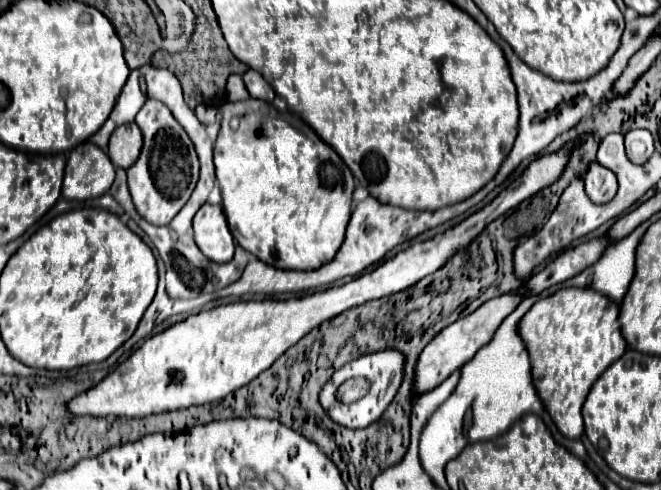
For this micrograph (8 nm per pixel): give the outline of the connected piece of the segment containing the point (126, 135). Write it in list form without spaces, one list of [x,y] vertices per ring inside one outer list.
[[[126,123],[112,133],[108,143],[108,155],[116,167],[128,169],[136,161],[140,147],[142,147],[142,133],[138,125]]]

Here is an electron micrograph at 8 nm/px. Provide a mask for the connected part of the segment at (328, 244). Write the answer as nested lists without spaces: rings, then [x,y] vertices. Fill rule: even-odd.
[[[248,99],[222,103],[218,109],[222,111],[222,121],[214,147],[214,165],[222,191],[222,207],[236,243],[278,269],[312,271],[330,263],[344,241],[354,193],[354,177],[340,155],[324,143],[312,127],[302,121],[296,125],[296,119],[290,113],[278,113],[266,101]],[[234,115],[240,117],[240,127],[236,131],[230,129],[230,119]]]

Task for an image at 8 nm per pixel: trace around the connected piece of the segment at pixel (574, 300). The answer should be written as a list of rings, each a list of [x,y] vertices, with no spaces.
[[[570,287],[538,299],[520,321],[520,335],[532,361],[534,387],[556,427],[570,439],[584,433],[582,405],[592,383],[626,351],[618,311],[618,305],[604,295]]]

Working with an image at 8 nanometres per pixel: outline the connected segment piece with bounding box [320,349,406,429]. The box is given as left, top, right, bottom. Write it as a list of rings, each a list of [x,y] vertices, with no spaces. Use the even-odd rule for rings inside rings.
[[[384,349],[384,351],[376,351],[376,353],[368,353],[368,355],[360,355],[358,359],[346,363],[342,369],[338,369],[332,379],[324,385],[322,393],[320,393],[320,405],[324,405],[326,413],[338,423],[338,425],[344,425],[344,427],[350,427],[350,429],[358,429],[358,427],[368,427],[372,423],[376,423],[382,413],[386,411],[386,407],[392,403],[392,399],[396,397],[396,391],[400,389],[402,385],[402,379],[404,379],[404,353],[398,351],[398,349]],[[352,377],[366,377],[372,387],[370,391],[356,403],[340,403],[336,399],[336,391],[338,387],[346,381],[346,379],[352,379]]]

